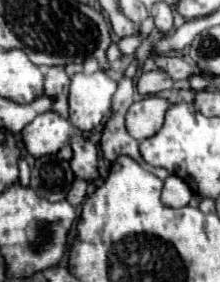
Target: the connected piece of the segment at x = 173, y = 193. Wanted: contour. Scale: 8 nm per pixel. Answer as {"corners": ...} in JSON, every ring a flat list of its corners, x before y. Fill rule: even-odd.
{"corners":[[170,175,164,181,162,187,162,203,166,203,166,207,186,207,192,201,192,191,190,187,176,175]]}

